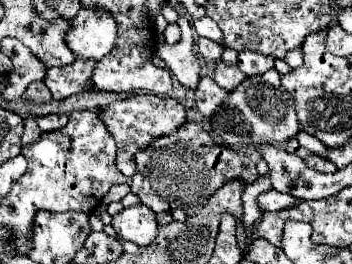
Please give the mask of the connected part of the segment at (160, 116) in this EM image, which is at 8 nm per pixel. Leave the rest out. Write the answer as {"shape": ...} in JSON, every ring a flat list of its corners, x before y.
{"shape":[[139,94,131,96,127,100,117,100,105,106,105,110,99,114,101,120,107,124,111,134,115,136,117,142,117,168,129,178,137,172,135,164,135,154,149,148,155,140,161,136,169,136,177,132,185,122,187,122,187,110,181,106,181,102,175,102,175,98,159,98,151,94]]}

